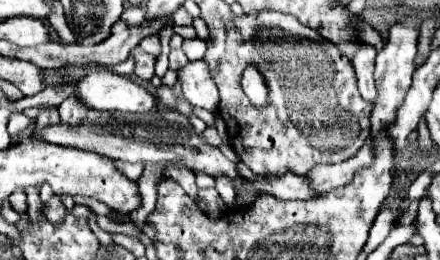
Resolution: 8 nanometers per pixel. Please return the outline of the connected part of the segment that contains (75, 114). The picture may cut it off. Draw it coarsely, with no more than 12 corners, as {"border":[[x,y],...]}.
{"border":[[69,101],[59,105],[61,123],[81,125],[87,119],[85,105]]}

